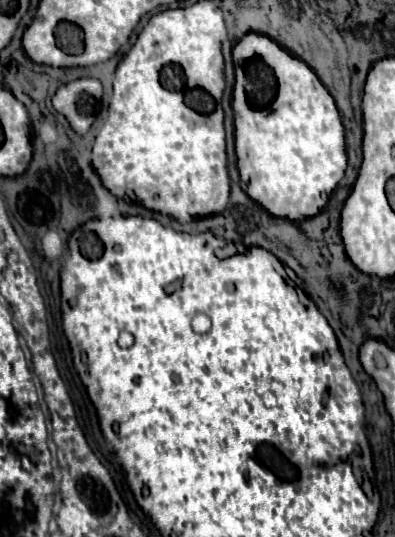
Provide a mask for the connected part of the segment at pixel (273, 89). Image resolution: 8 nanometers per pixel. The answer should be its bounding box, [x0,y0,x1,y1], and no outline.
[232,35,346,221]

